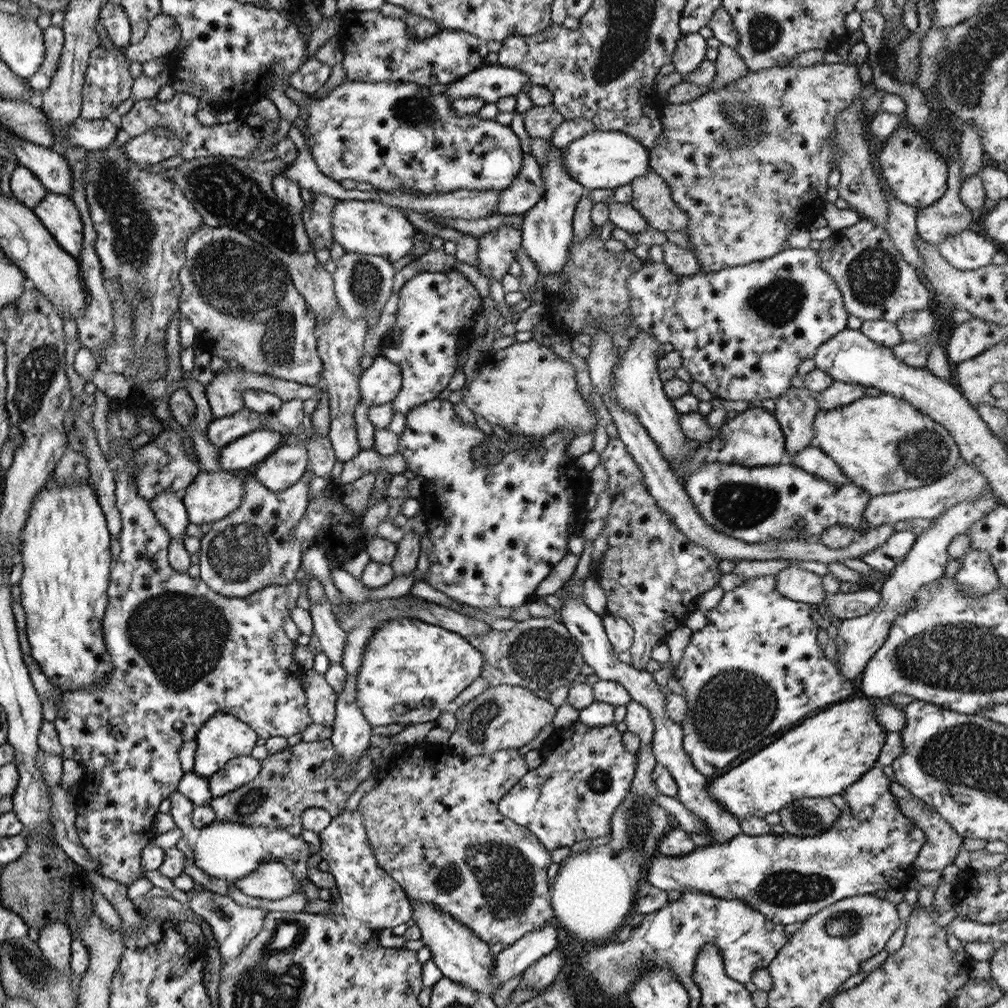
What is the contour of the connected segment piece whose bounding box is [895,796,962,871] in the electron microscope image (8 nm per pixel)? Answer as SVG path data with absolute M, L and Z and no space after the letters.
M896 798L895 803L908 820L925 834L925 845L921 846L913 862L914 871L941 870L953 862L962 844L961 838L942 818L921 800Z

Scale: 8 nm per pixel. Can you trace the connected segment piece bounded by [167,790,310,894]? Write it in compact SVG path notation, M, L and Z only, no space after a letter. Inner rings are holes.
M179 791L168 796L170 802L168 813L174 821L175 827L181 830L183 841L193 854L193 864L209 876L234 882L237 878L247 876L263 862L281 862L295 878L295 894L299 892L302 882L307 879L308 846L298 834L289 835L281 829L263 829L262 826L243 826L229 822L214 821L201 829L194 828L190 822L193 810L192 802L187 800Z

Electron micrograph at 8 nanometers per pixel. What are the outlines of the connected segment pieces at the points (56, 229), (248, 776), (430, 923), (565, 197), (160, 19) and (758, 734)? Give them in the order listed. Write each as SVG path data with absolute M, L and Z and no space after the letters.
M46 192L32 212L51 234L55 243L77 260L82 248L82 225L69 195Z
M249 756L229 760L218 772L208 777L207 787L211 798L231 792L239 785L251 782L260 772L262 762Z
M410 899L407 902L411 905L411 918L415 920L415 925L419 927L421 933L419 939L423 941L423 946L429 949L431 961L440 974L451 982L462 985L463 988L469 988L471 992L479 992L489 999L493 998L500 984L497 979L489 977L494 970L493 955L489 953L489 945L479 940L467 926L459 924L459 921L447 912L441 912L433 904Z
M549 144L547 163L540 167L540 178L543 182L543 195L531 208L527 209L521 218L522 248L527 257L535 264L535 269L541 275L557 274L565 265L568 247L572 241L572 219L577 201L585 194L586 190L577 183L567 167L561 161L561 149Z
M159 14L146 26L146 32L137 44L127 44L123 50L126 59L133 62L147 62L163 57L175 50L179 42L180 30L173 17Z
M775 575L757 576L755 578L743 579L739 586L724 592L715 608L705 611L705 625L691 633L688 645L685 646L679 663L674 667L674 676L676 678L674 687L678 690L679 695L685 700L687 706L686 716L679 723L682 729L682 748L687 757L691 760L692 766L701 775L708 778L722 775L729 767L731 760L735 760L743 750L751 750L753 746L759 746L763 738L773 736L779 732L777 728L783 726L798 726L803 720L812 717L822 709L825 709L835 703L845 701L852 692L852 684L849 680L843 680L838 668L832 662L829 662L823 655L823 649L817 644L815 634L818 626L813 623L810 617L810 604L794 601L787 597L781 596L775 590Z

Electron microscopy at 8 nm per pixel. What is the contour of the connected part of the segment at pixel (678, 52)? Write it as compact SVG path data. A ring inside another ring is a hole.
M699 33L681 34L679 40L675 42L675 50L671 58L674 70L685 78L699 66L699 62L703 62L705 50L707 50L707 44Z

